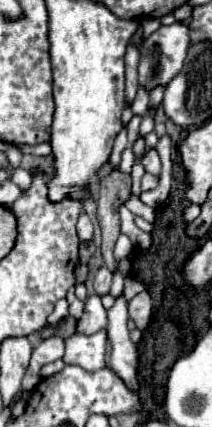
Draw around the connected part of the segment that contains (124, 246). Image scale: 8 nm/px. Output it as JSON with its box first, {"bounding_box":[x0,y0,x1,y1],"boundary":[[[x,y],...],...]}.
{"bounding_box":[114,233,134,262],"boundary":[[[121,233],[114,248],[114,256],[117,262],[120,262],[122,259],[126,258],[134,249],[133,244],[129,240],[128,236]]]}

